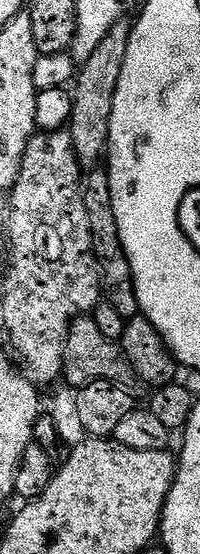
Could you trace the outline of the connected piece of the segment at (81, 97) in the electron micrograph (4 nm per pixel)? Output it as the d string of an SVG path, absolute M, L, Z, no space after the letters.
M122 18L115 22L91 58L80 65L71 88L73 112L68 120L67 131L75 146L77 159L85 166L96 165L100 161L97 159L106 155L109 146L111 106L115 106L115 90L119 86L119 74L123 74L123 62L129 56L127 46L133 33L133 24L127 20Z

